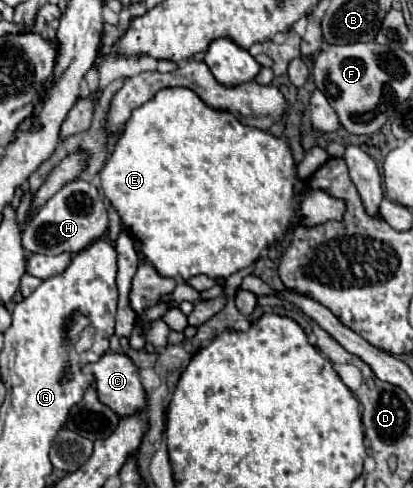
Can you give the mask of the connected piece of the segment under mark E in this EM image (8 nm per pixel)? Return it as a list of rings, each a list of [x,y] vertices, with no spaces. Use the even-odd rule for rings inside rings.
[[[187,87],[161,89],[151,101],[133,109],[133,113],[131,113],[129,121],[125,123],[125,129],[115,145],[113,155],[109,157],[109,161],[105,163],[105,167],[101,169],[99,175],[101,175],[101,189],[103,189],[105,197],[117,209],[125,229],[137,239],[145,259],[157,269],[157,273],[161,277],[173,277],[173,279],[189,279],[189,277],[201,275],[201,273],[211,279],[227,279],[229,275],[237,273],[239,269],[249,267],[261,255],[261,251],[265,247],[273,247],[273,245],[281,243],[285,239],[285,233],[289,229],[293,229],[293,225],[297,225],[297,221],[305,221],[305,225],[323,225],[325,221],[331,221],[331,219],[341,221],[341,217],[345,213],[345,201],[341,201],[337,197],[329,197],[329,193],[325,193],[323,189],[305,189],[305,181],[299,181],[299,177],[297,177],[293,153],[281,137],[275,137],[269,131],[263,131],[263,129],[257,129],[251,125],[243,125],[229,111],[213,109],[213,107],[205,105],[199,99],[199,95]]]

